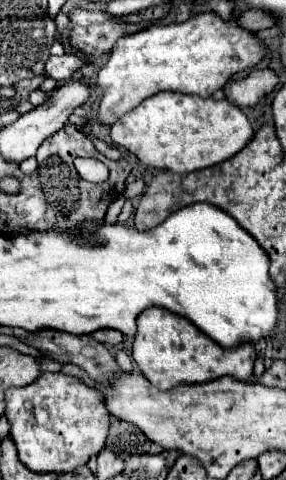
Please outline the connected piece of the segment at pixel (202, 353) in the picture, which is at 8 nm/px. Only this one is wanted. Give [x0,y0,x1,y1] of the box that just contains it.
[133,307,257,389]

